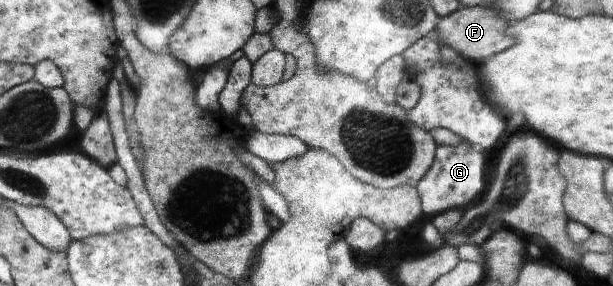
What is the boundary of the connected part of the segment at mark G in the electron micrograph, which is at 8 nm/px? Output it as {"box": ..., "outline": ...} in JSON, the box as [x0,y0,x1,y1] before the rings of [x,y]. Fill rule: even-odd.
{"box":[417,140,483,218],"outline":[[[461,140],[455,145],[440,145],[439,159],[435,160],[435,171],[417,183],[419,195],[422,195],[423,213],[432,218],[437,213],[443,213],[453,207],[467,207],[479,193],[481,193],[481,167],[483,167],[483,154],[473,145]]]}

